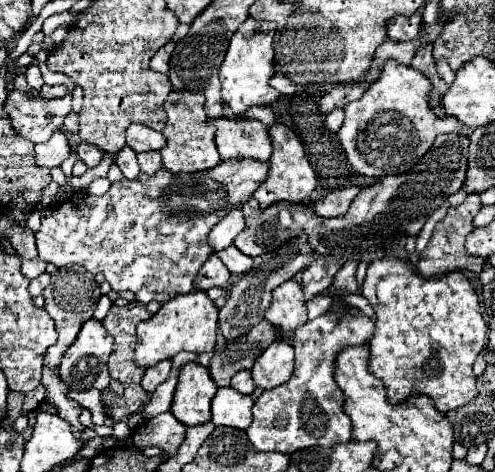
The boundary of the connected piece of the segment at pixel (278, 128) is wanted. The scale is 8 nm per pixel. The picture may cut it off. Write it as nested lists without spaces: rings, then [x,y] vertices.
[[[275,122],[269,128],[269,138],[273,142],[273,154],[269,160],[269,174],[265,178],[265,182],[261,182],[261,186],[255,190],[253,198],[259,202],[259,208],[265,210],[269,204],[285,200],[285,202],[307,202],[311,192],[317,186],[317,176],[305,156],[305,150],[299,142],[299,138],[295,136],[295,132],[291,128],[287,128],[285,124]]]

